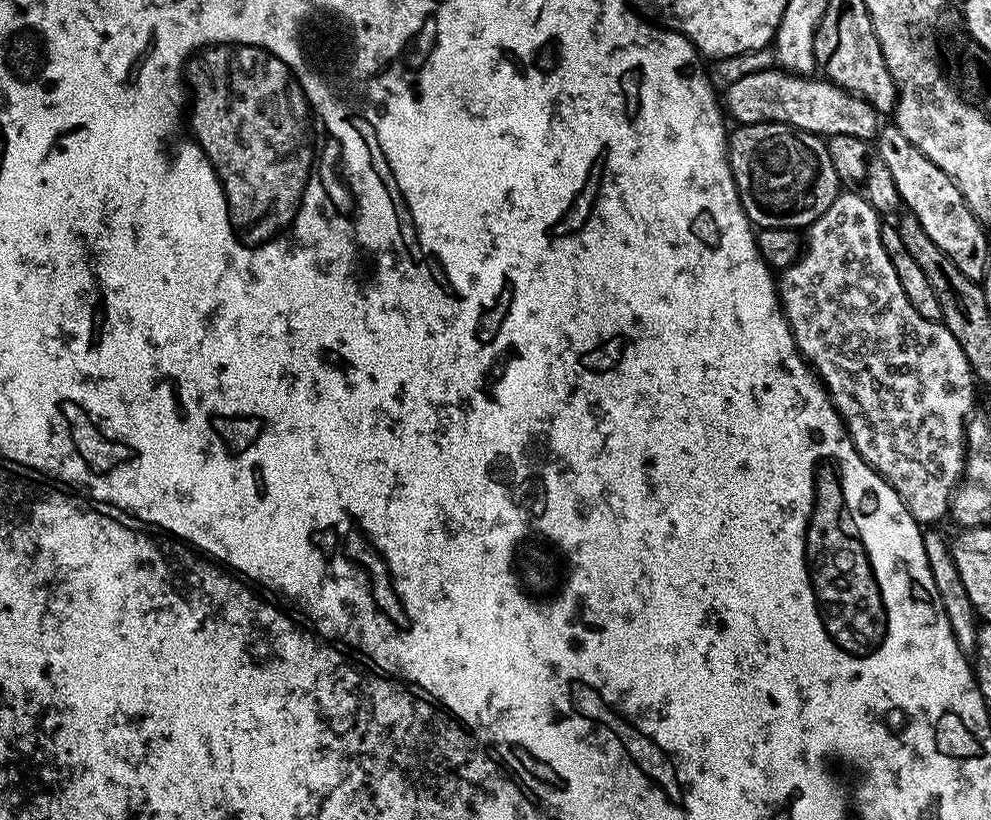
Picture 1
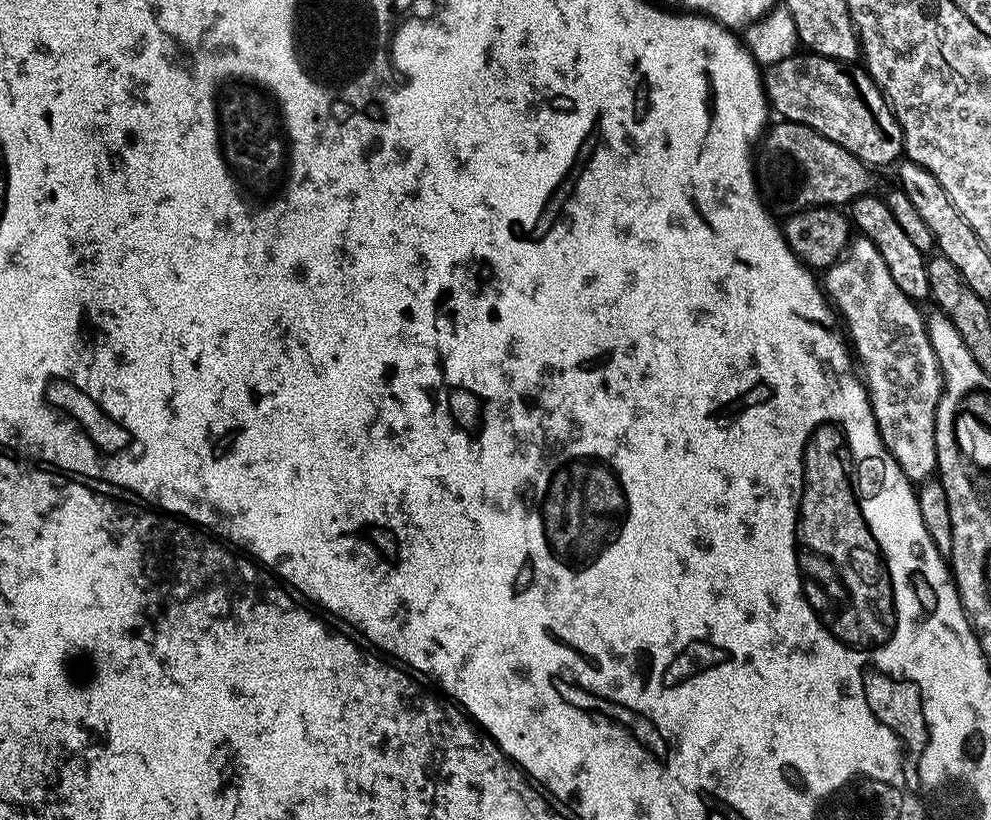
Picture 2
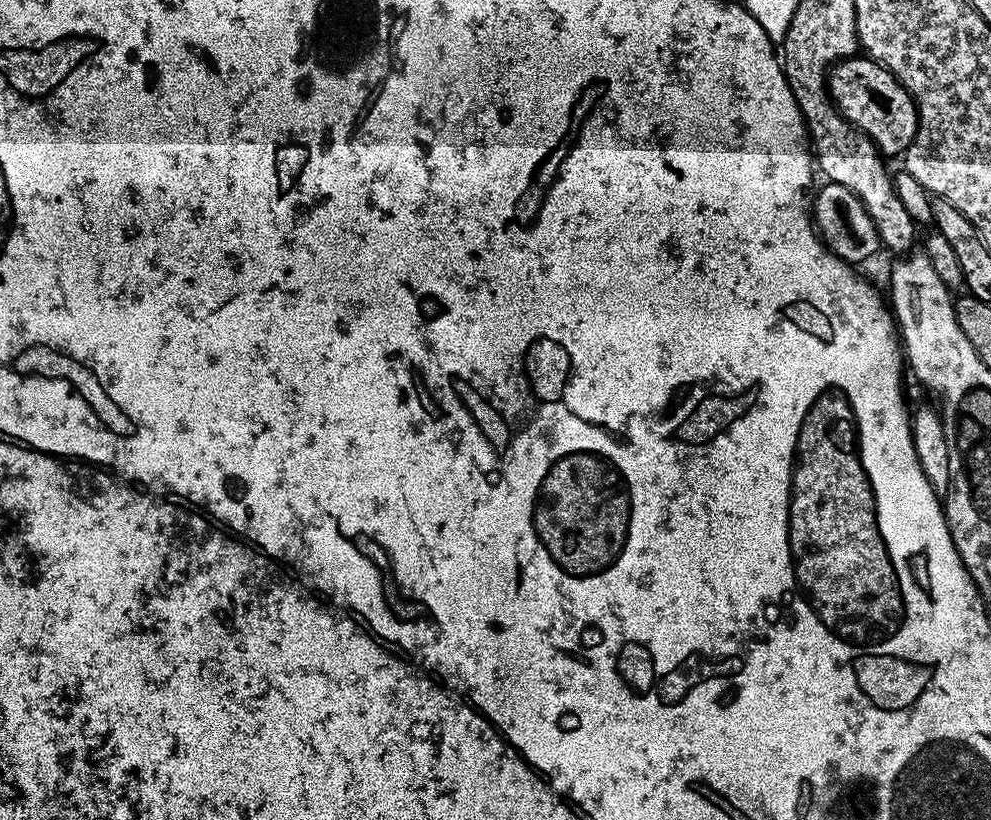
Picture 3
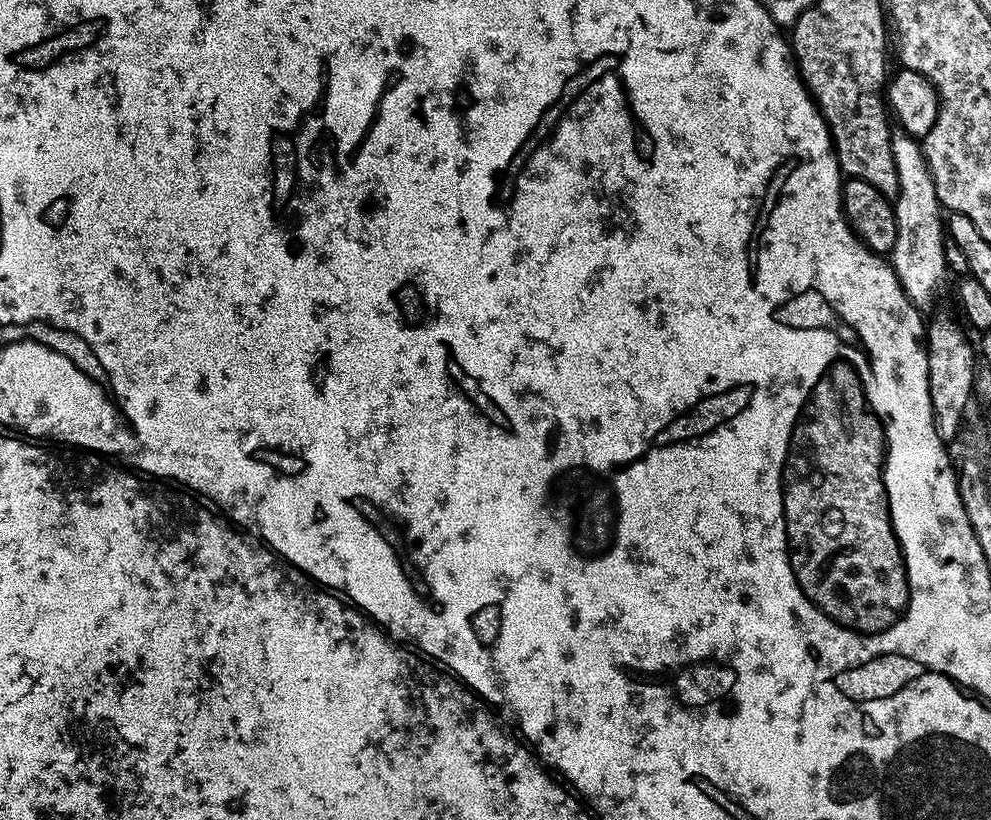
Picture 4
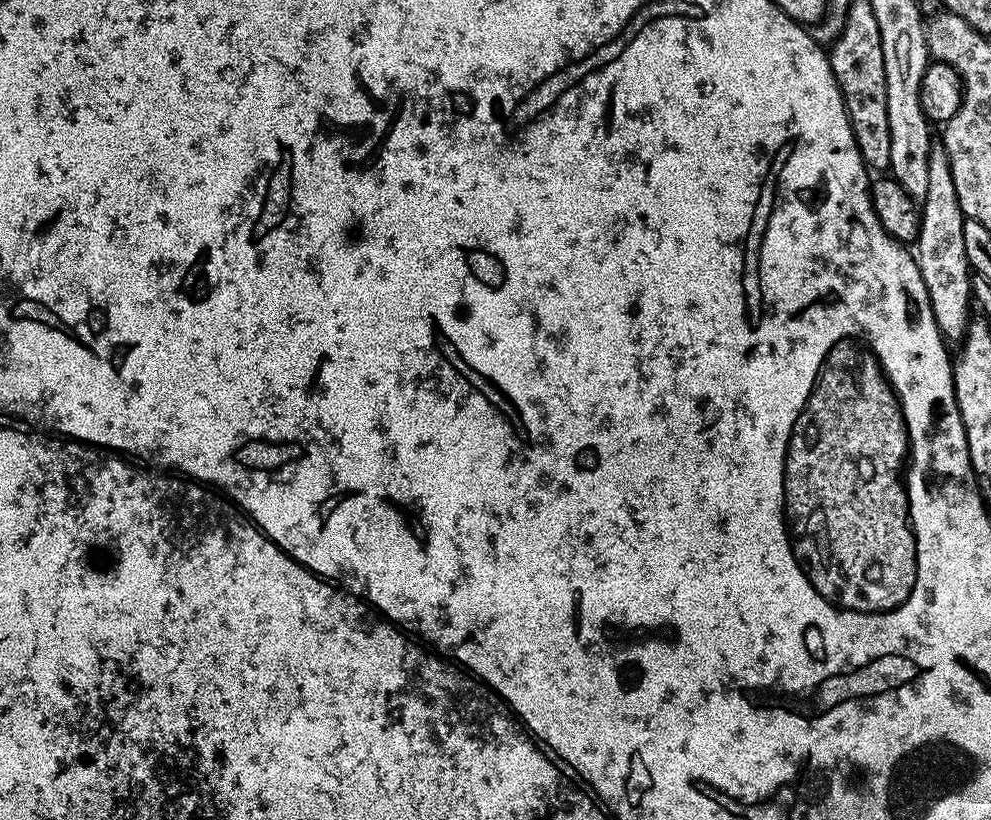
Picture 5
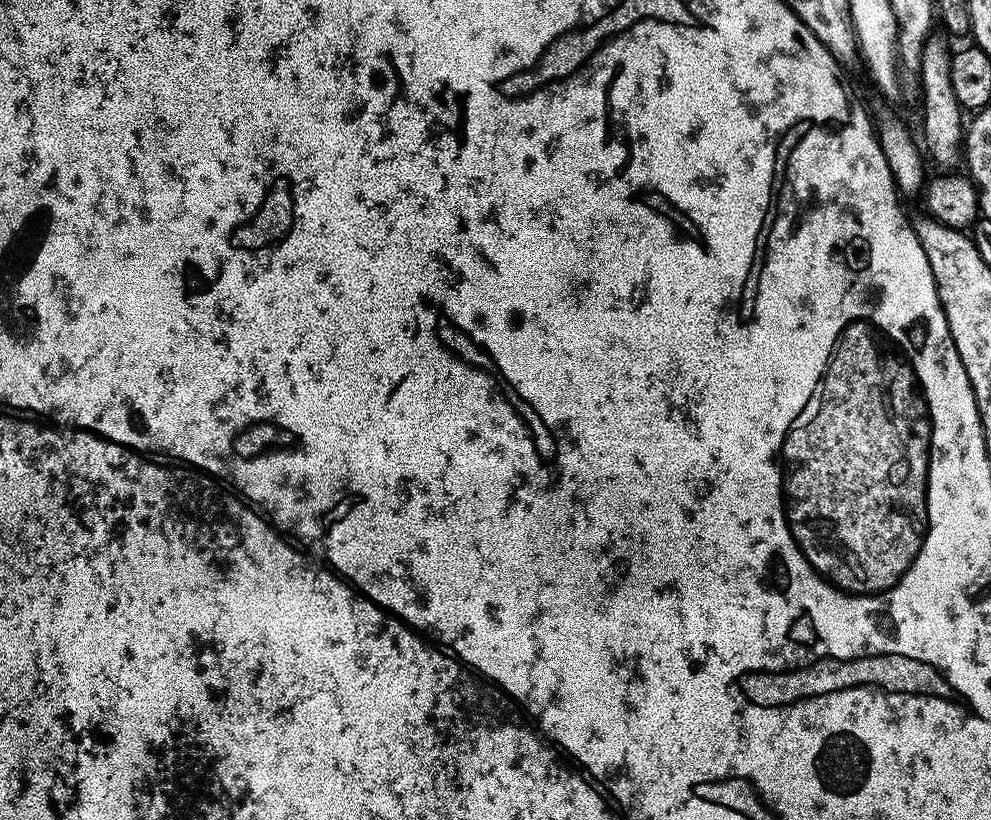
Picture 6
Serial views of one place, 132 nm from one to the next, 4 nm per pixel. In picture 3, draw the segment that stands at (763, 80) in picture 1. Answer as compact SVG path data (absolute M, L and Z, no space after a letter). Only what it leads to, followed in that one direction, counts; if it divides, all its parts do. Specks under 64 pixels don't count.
M848 58L829 71L828 90L832 94L836 109L859 132L865 132L885 157L903 157L905 150L914 142L920 113L916 110L912 95L900 85L894 74L890 74L890 70L886 70L874 60Z

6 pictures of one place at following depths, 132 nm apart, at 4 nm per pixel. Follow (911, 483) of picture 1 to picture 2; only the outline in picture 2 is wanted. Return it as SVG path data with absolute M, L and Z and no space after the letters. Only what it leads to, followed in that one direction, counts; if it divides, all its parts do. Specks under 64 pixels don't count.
M863 234L849 243L837 264L823 269L822 287L850 341L882 442L908 480L933 479L936 407L944 392L944 379L930 344L925 313L916 309L917 301L898 290L878 246Z

